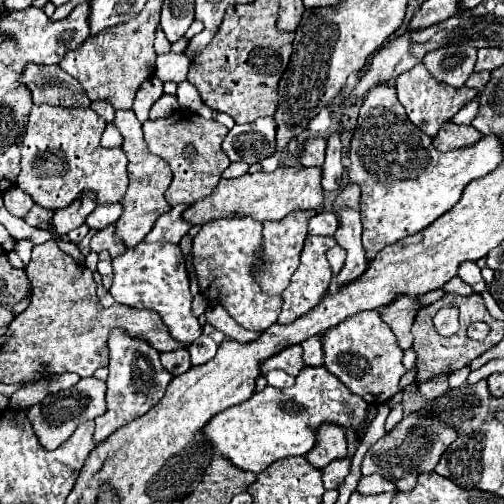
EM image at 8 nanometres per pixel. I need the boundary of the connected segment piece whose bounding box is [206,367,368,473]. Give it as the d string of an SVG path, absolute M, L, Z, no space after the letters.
M304 367L296 383L288 389L266 387L254 393L248 401L218 413L208 425L206 435L214 447L226 455L236 467L252 473L264 471L276 459L290 455L306 455L316 443L316 431L322 423L332 423L344 429L354 429L362 435L366 425L368 403L350 395L340 379L334 379L324 367Z

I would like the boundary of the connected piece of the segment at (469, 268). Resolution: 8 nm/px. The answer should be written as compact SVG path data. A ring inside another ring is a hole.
M462 263L460 271L458 271L458 277L462 281L466 281L476 293L482 293L482 291L488 289L484 279L482 279L482 275L480 275L480 267L476 263Z

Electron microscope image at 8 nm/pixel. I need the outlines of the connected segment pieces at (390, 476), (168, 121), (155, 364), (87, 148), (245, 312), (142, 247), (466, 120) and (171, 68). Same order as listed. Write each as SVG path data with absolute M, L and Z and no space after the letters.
M410 413L398 425L394 425L390 433L386 433L366 451L362 461L362 475L378 473L384 479L392 481L398 491L410 491L416 485L416 477L420 473L434 471L438 459L442 457L442 451L446 451L446 447L454 439L456 439L456 431L446 427L440 419Z
M178 109L164 119L154 119L154 121L148 119L144 123L144 139L148 143L148 149L154 155L162 157L174 173L174 179L166 189L166 201L172 207L178 203L194 205L204 197L208 197L212 189L218 185L222 171L230 165L230 159L220 147L226 133L228 129L218 121L204 119L186 109Z
M112 331L110 333L110 375L108 375L108 391L106 391L106 401L108 401L108 411L94 419L96 421L96 433L94 433L94 445L100 445L106 441L116 429L124 427L126 423L146 415L162 397L172 381L174 375L170 375L162 365L160 365L160 353L154 351L148 343L142 343L142 339L126 339L122 331Z
M34 105L30 111L30 119L26 123L26 133L22 141L22 171L16 179L16 185L30 193L34 203L46 209L64 209L72 201L80 199L84 191L96 193L98 205L118 203L126 189L128 189L128 175L126 175L126 155L122 149L104 149L100 145L100 137L106 129L106 121L94 113L90 107L54 107L54 105Z
M230 217L230 219L214 219L202 225L192 243L194 267L198 273L200 293L202 295L218 295L214 303L226 307L226 311L234 317L238 325L250 331L266 331L276 323L282 297L268 297L258 291L258 283L254 283L254 275L250 273L254 255L258 253L262 243L262 223L252 217Z
M166 241L140 243L134 249L126 249L124 255L114 257L112 265L114 265L114 281L110 293L116 299L116 303L128 305L132 309L148 309L158 313L162 323L168 327L170 337L186 347L192 345L202 335L202 327L198 319L192 315L190 279L186 273L180 245Z
M474 99L474 103L468 103L466 107L462 107L460 115L456 115L452 121L458 125L470 125L470 121L476 117L476 111L478 111L478 99Z
M164 53L156 57L156 75L162 81L182 83L186 79L190 59L184 53Z

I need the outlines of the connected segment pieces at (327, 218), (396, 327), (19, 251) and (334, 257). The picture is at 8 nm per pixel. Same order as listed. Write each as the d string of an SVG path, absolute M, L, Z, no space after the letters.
M316 213L310 219L310 235L334 235L338 229L338 221L334 213Z
M406 295L402 299L396 299L394 303L378 309L378 315L382 317L384 323L390 325L390 329L392 329L392 333L396 337L396 345L402 351L412 347L410 327L414 323L414 317L418 315L418 311L420 311L420 303L416 299L406 297Z
M17 240L16 247L14 247L13 251L22 259L24 268L26 268L27 264L31 259L31 252L33 249L33 244L28 240Z
M334 245L332 249L328 249L328 261L330 261L334 277L340 273L340 267L344 267L344 259L346 259L346 253L342 251L342 247Z

